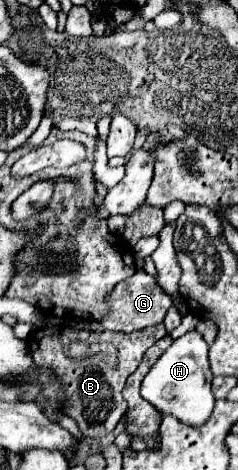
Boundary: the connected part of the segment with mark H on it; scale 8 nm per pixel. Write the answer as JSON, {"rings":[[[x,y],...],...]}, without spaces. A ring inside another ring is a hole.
{"rings":[[[189,331],[175,339],[173,345],[157,359],[141,383],[141,397],[147,399],[161,415],[175,415],[181,423],[201,427],[213,413],[215,397],[211,391],[209,345],[199,331]]]}

